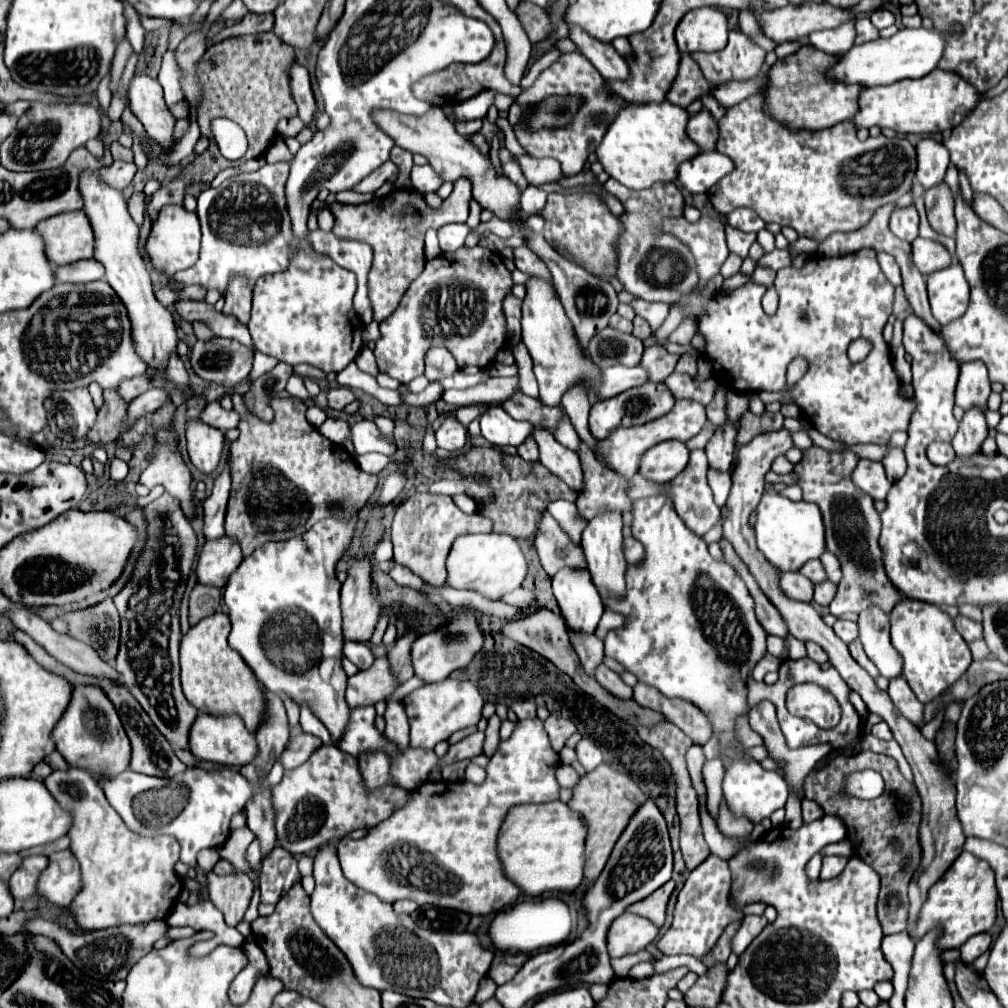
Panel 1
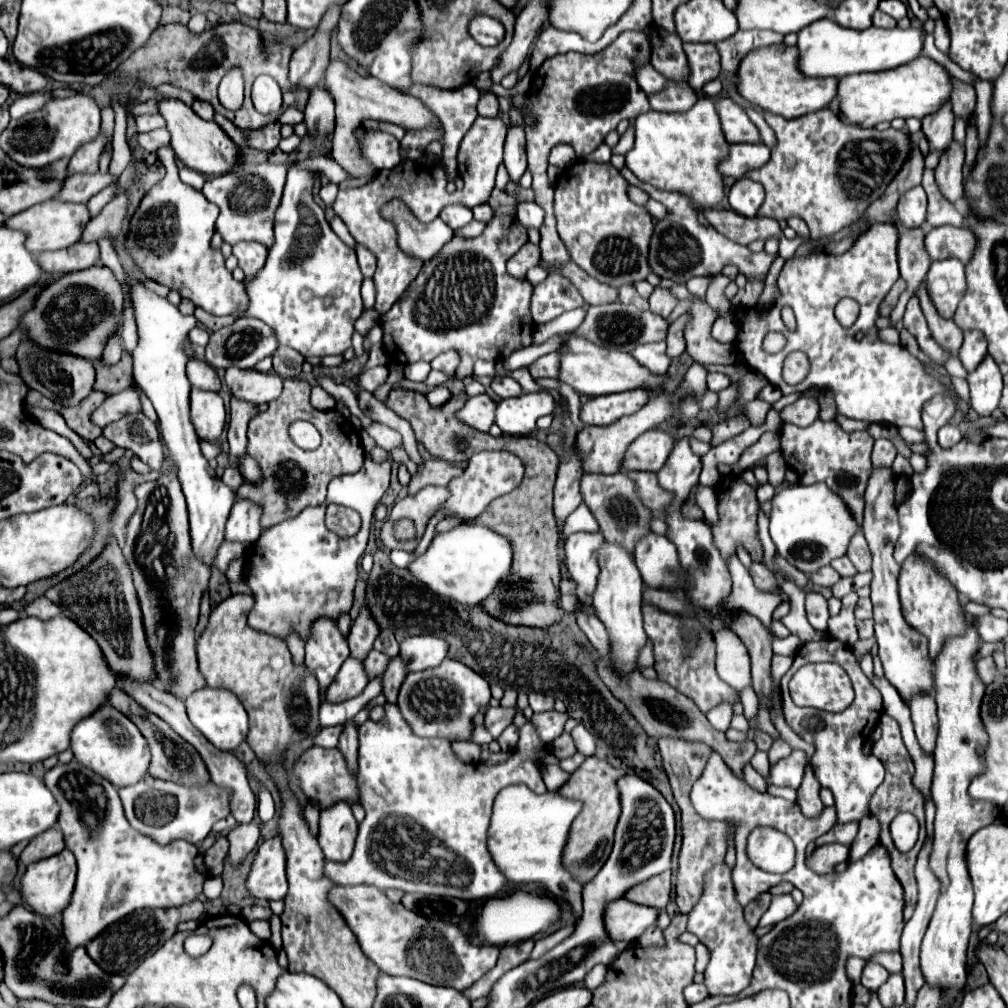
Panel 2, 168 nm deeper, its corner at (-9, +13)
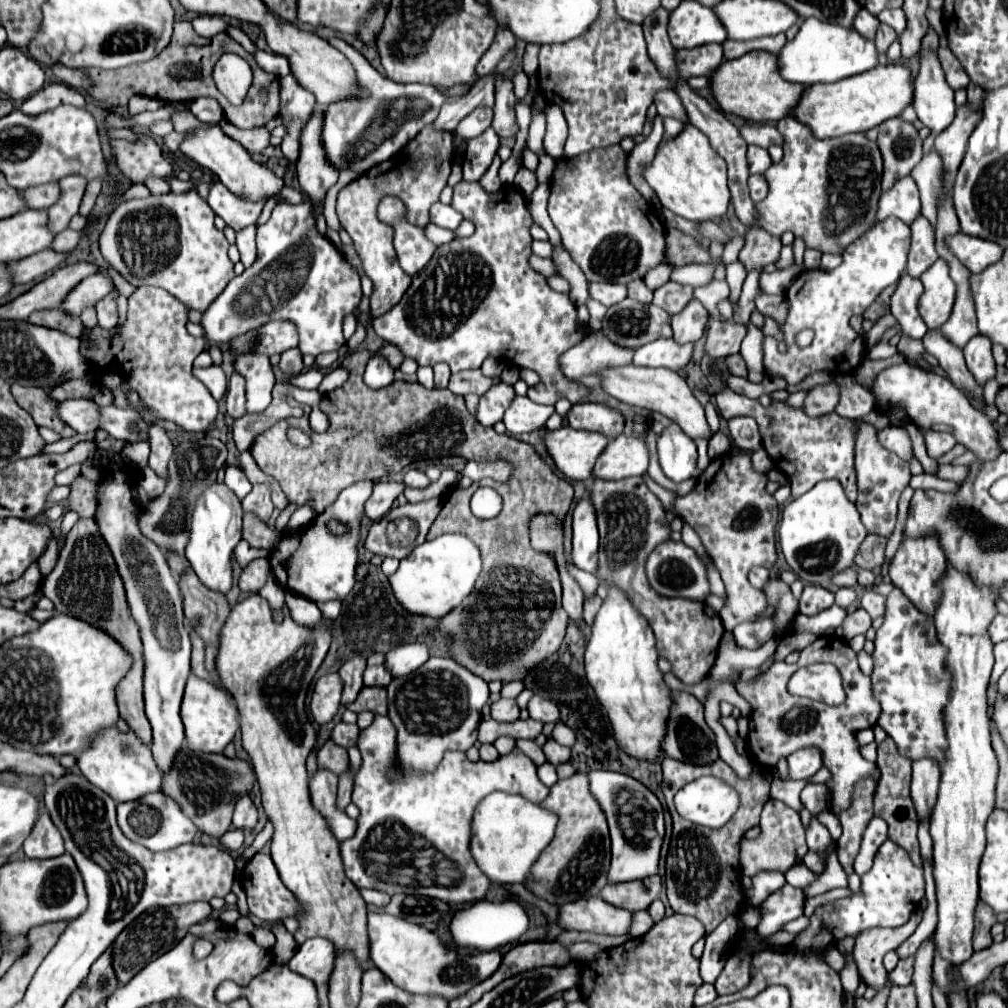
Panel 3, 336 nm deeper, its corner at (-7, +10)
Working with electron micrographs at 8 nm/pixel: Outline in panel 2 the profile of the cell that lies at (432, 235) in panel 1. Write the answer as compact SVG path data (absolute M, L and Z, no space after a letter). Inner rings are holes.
M390 200L384 208L380 208L380 214L388 222L396 224L400 250L424 262L430 260L454 236L452 228L448 228L448 224L444 224L440 218L430 224L416 220L402 200Z

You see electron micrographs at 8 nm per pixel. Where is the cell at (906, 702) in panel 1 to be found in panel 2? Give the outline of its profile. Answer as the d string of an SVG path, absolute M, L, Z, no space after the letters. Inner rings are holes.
M928 694L916 696L908 706L912 712L912 722L914 722L918 744L922 748L922 752L932 754L932 748L936 746L936 732L938 732L934 696L932 694L930 696Z

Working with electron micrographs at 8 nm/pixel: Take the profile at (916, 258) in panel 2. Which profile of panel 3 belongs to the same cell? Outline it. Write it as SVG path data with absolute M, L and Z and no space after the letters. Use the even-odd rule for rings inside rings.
M922 215L910 225L910 229L912 229L912 245L908 253L906 275L918 279L938 259L936 235L934 235L934 227L926 223L926 217Z

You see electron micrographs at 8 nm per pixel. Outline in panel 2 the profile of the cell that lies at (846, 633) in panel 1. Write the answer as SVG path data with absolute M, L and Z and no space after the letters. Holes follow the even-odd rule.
M860 598L860 600L858 600L858 606L856 606L856 618L858 618L858 620L872 618L872 602L870 602L870 598Z

